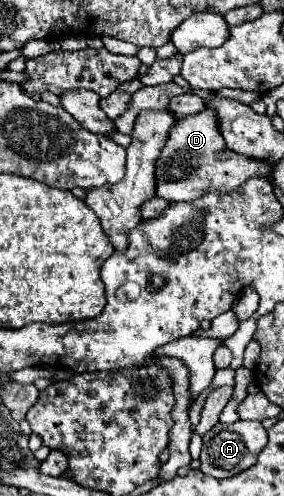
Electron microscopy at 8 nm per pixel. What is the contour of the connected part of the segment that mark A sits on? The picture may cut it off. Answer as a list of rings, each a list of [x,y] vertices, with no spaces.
[[[238,420],[234,424],[216,424],[204,436],[202,454],[200,454],[200,462],[202,462],[200,470],[212,478],[230,478],[234,474],[240,474],[256,462],[258,452],[266,446],[266,442],[268,442],[266,430],[258,420],[250,420],[250,422]]]

